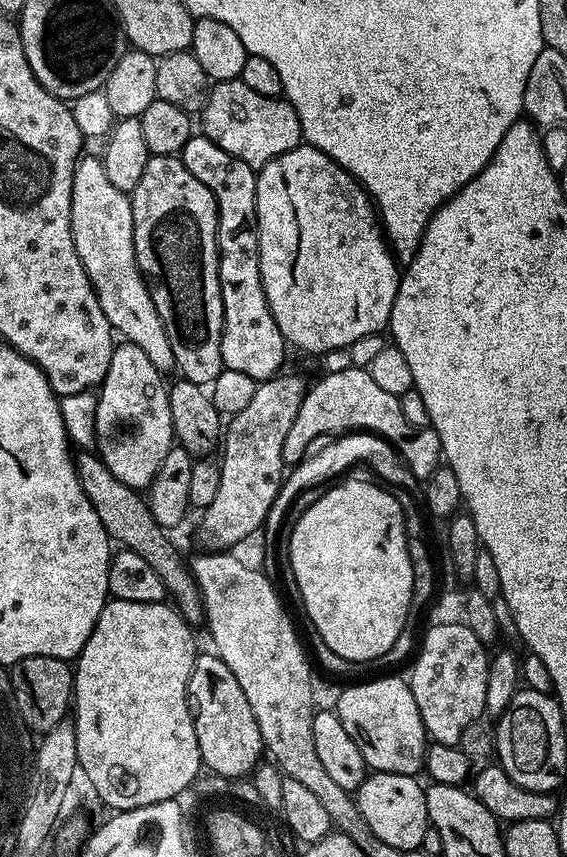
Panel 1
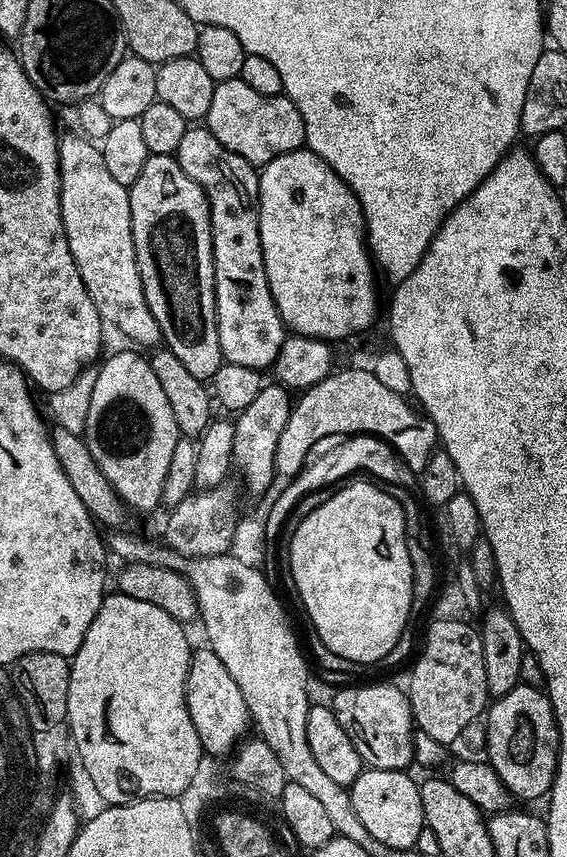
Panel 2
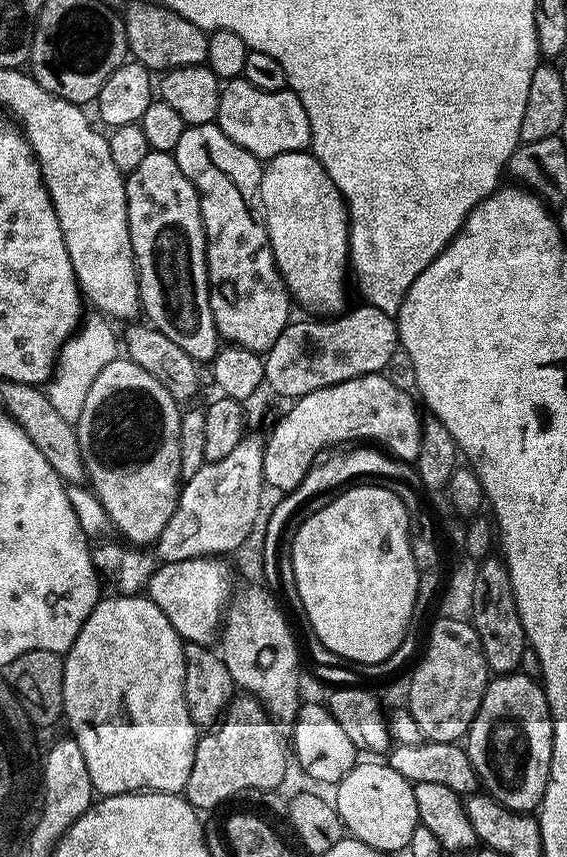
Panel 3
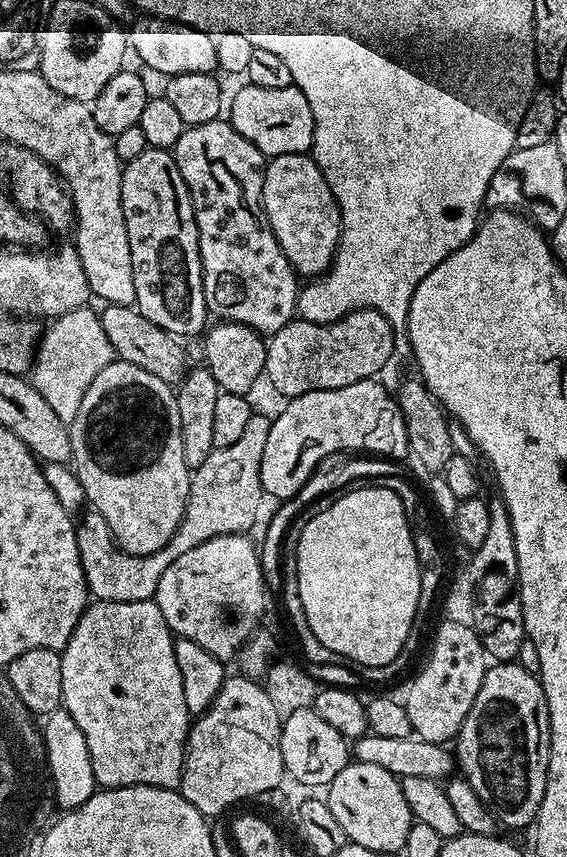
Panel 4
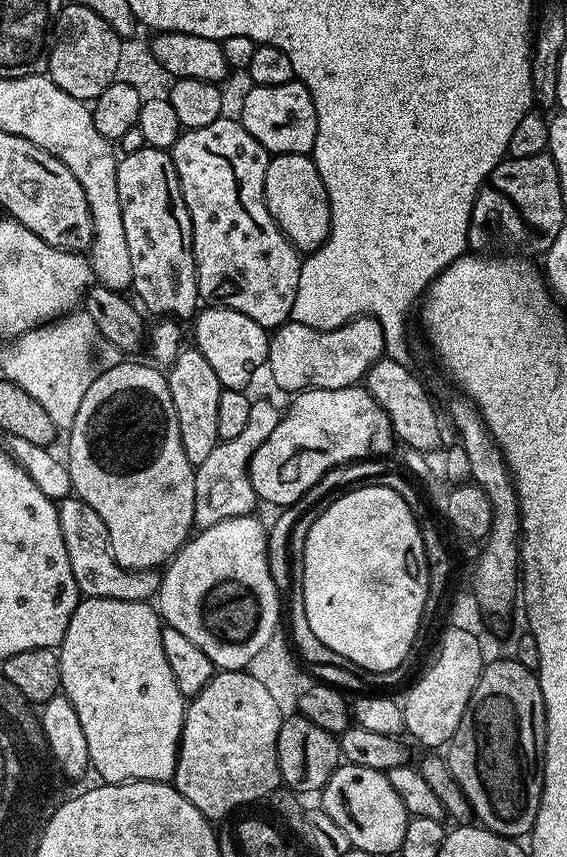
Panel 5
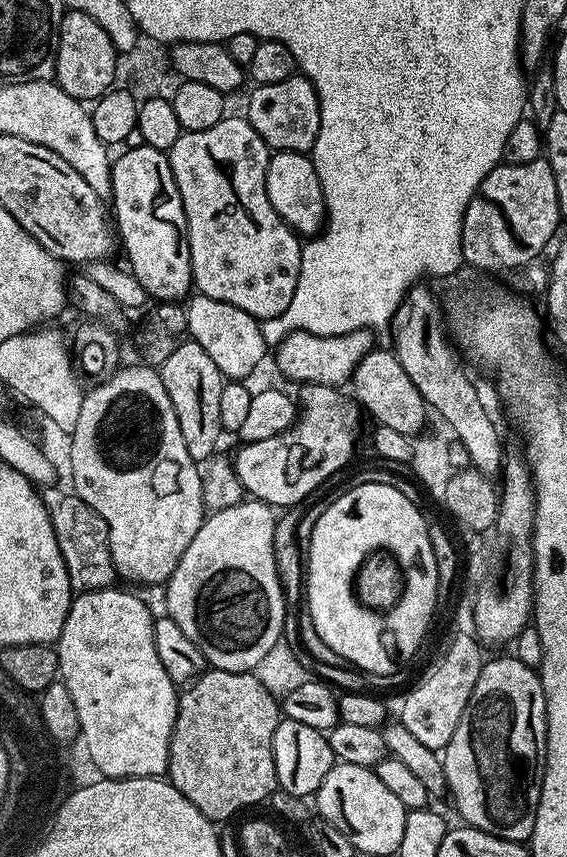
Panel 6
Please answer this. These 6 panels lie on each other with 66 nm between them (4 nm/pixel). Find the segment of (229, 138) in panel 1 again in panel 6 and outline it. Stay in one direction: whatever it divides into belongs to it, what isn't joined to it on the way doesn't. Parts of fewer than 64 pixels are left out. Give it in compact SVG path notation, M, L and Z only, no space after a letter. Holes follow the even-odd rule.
M297 74L282 82L257 84L251 90L246 119L268 143L269 149L311 153L320 125L320 103L312 83L303 74Z

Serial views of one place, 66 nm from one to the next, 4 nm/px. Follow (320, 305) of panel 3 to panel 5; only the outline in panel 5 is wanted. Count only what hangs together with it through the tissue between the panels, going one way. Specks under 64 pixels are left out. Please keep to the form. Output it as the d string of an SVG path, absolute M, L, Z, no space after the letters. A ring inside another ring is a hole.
M285 152L273 155L266 170L264 197L270 214L293 248L307 254L323 244L330 230L330 202L311 155L299 156Z

